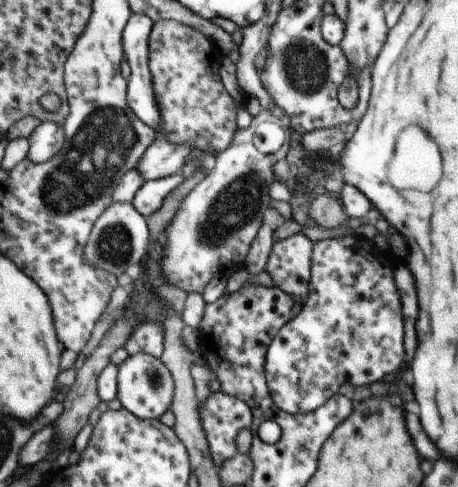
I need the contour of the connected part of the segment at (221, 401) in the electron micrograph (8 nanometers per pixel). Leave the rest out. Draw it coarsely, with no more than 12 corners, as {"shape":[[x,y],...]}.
{"shape":[[222,391],[200,403],[200,420],[220,468],[253,412]]}

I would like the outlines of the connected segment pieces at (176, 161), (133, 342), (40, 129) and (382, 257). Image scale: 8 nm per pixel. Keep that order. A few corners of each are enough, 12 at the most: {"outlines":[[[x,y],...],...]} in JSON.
{"outlines":[[[160,133],[135,166],[144,181],[181,172],[194,148]],[[158,321],[140,323],[127,340],[129,355],[161,358],[167,329]],[[42,122],[29,136],[27,157],[45,163],[67,140],[58,122]],[[314,243],[309,297],[267,350],[280,410],[402,366],[393,258]]]}

